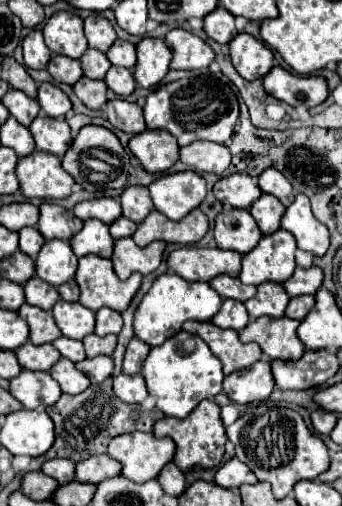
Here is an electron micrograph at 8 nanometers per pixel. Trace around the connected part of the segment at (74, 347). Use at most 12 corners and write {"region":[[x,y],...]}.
{"region":[[60,336],[52,342],[64,358],[80,362],[86,358],[80,340]]}

